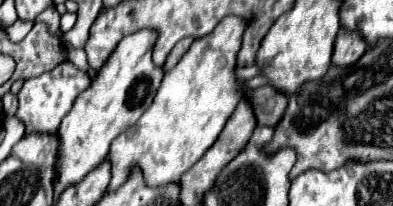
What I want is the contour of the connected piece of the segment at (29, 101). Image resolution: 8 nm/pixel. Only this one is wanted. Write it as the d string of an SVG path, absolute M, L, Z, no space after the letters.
M62 62L52 72L26 80L22 90L18 92L18 110L16 110L16 118L26 126L26 134L32 132L54 134L58 130L60 120L72 110L74 100L90 86L90 82L92 82L90 76L78 70L72 62Z

